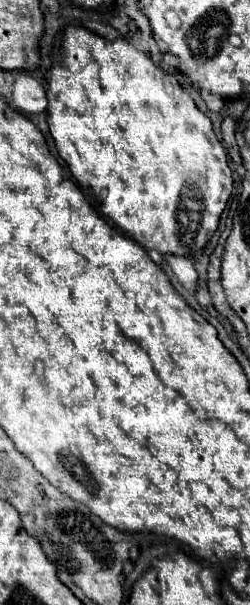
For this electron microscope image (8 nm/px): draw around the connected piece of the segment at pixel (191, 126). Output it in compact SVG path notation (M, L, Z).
M68 25L62 35L60 57L54 59L52 67L46 71L46 83L48 83L48 91L46 91L48 127L50 127L50 135L54 137L58 155L66 161L72 177L80 183L80 187L94 191L94 195L100 199L100 211L108 219L112 219L126 235L130 235L134 241L138 241L144 249L156 249L162 255L174 253L174 255L182 255L182 257L192 257L194 253L198 253L206 245L206 241L214 235L214 231L218 229L220 213L224 211L226 201L232 193L232 171L228 169L226 151L224 151L222 143L216 139L210 119L194 105L192 97L184 91L184 87L178 83L178 79L174 75L170 75L168 71L164 71L156 61L152 61L152 57L148 53L144 53L144 51L136 49L132 43L128 43L124 37L110 41L86 27Z

